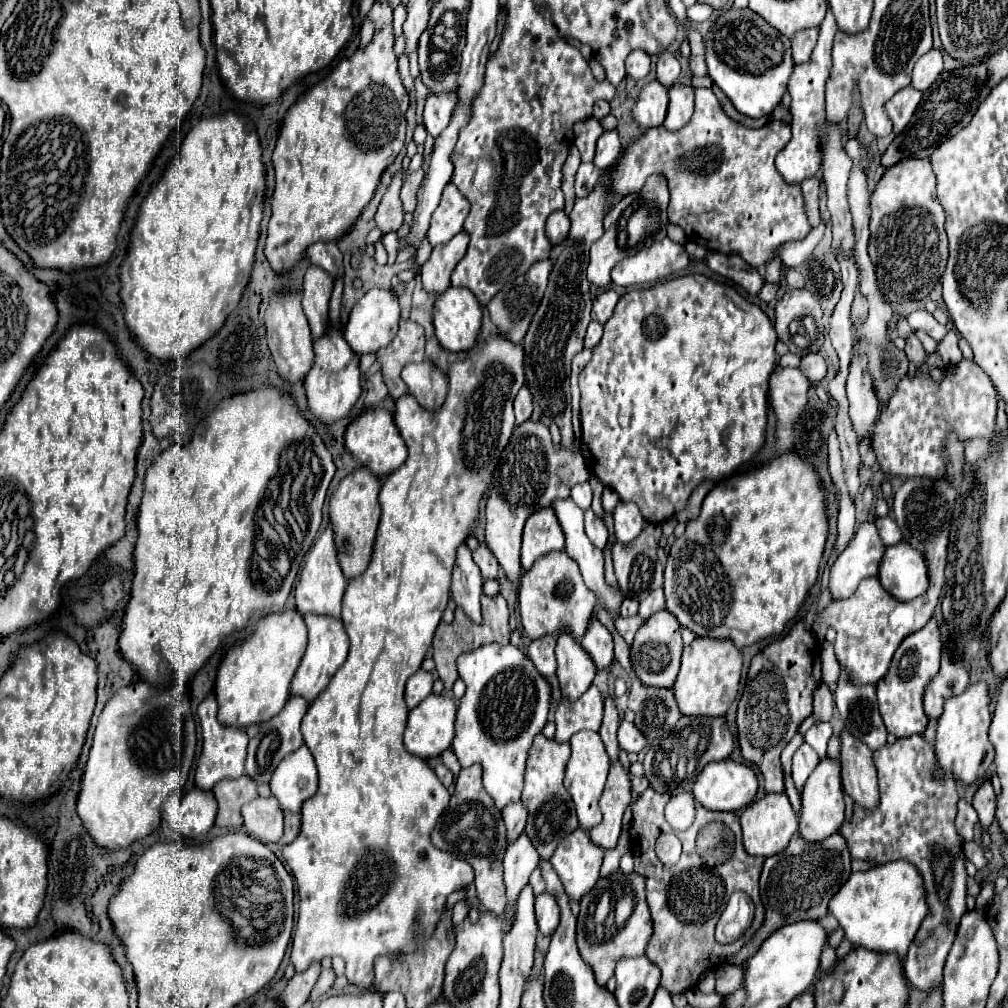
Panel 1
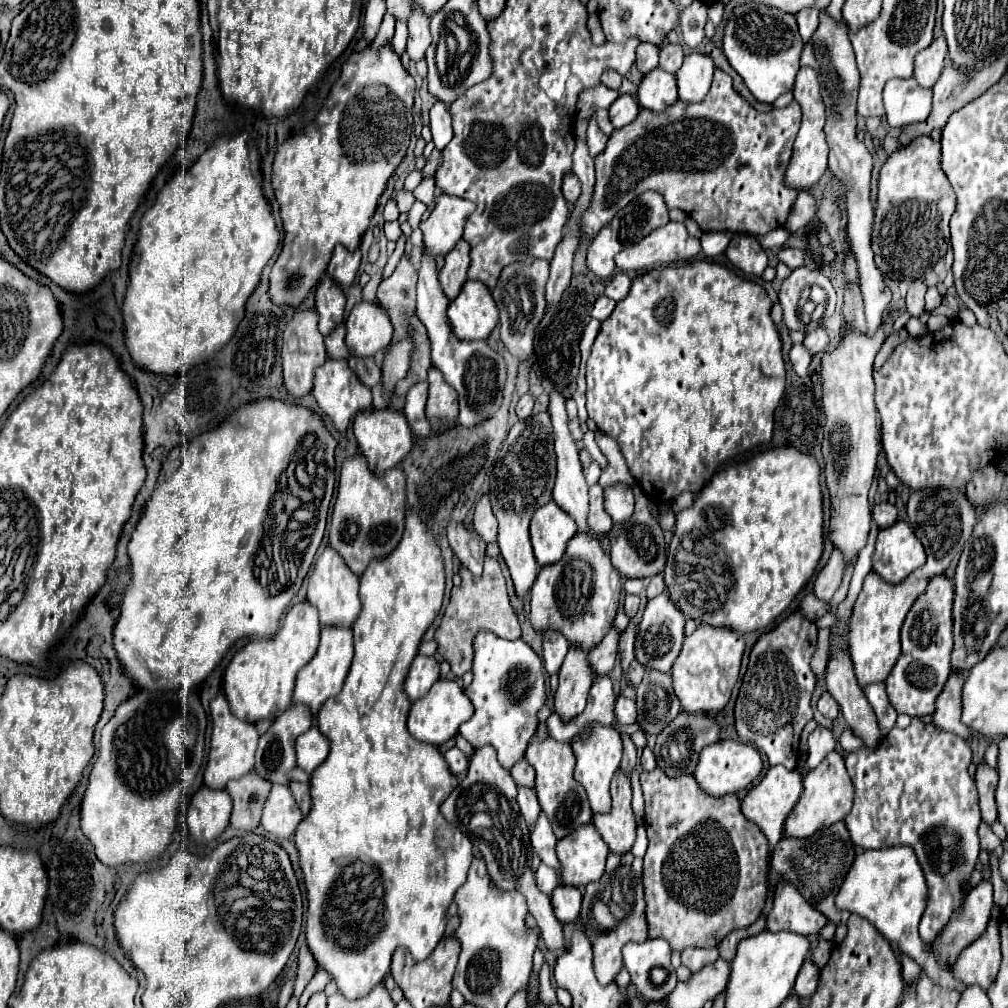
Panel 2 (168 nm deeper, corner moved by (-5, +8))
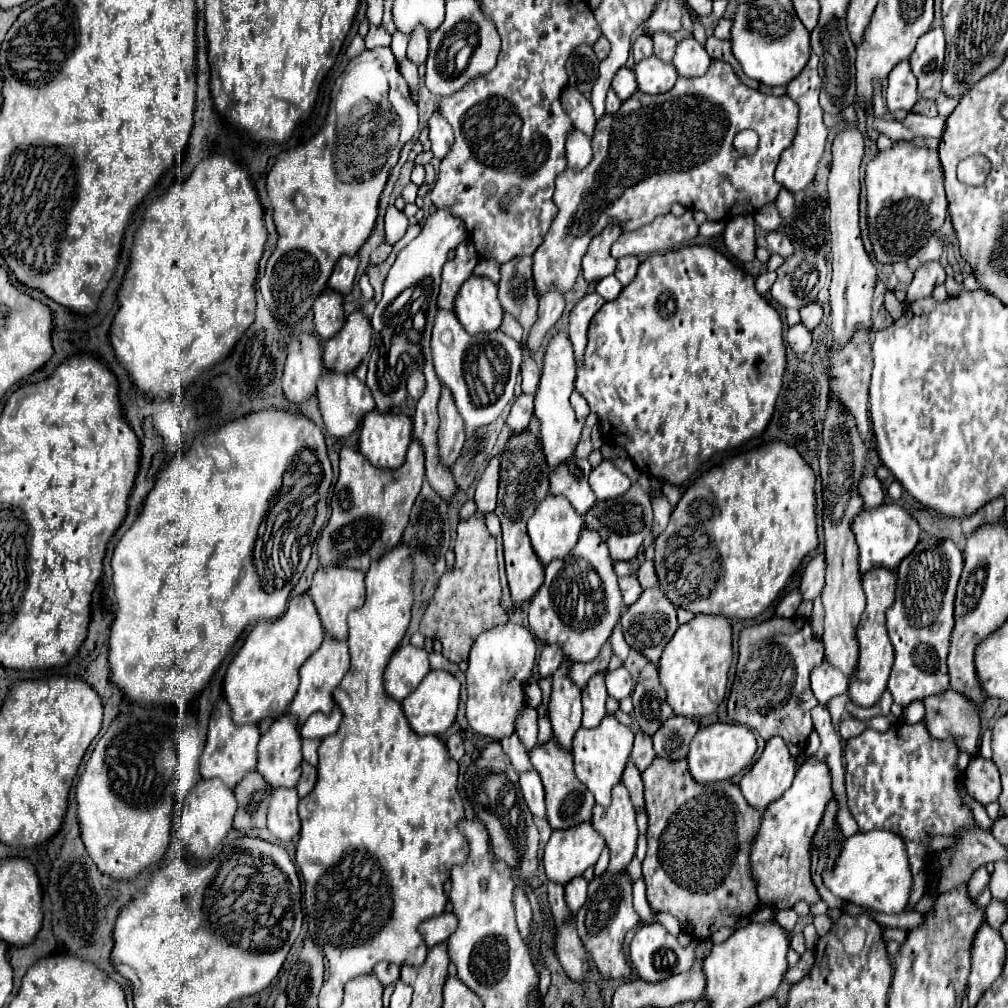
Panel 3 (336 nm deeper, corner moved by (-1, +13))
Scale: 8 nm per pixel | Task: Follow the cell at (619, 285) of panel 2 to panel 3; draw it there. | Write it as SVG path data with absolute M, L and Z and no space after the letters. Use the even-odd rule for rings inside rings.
M623 256L617 260L617 270L615 270L615 276L621 280L621 284L629 284L635 274L637 274L637 268L639 268L641 260L635 258L635 256Z

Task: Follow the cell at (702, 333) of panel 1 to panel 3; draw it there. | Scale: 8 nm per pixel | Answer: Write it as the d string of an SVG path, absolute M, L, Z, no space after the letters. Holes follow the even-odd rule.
M685 246L679 250L671 250L665 254L653 254L645 262L641 262L637 276L631 280L629 286L623 288L623 292L611 300L605 302L597 314L593 316L587 332L587 346L583 352L583 364L577 370L575 378L575 390L587 400L591 412L597 416L609 416L609 440L615 446L621 446L629 458L639 466L643 472L647 472L651 478L659 478L671 484L683 484L689 480L689 476L701 466L705 458L709 458L715 450L727 450L743 444L751 436L763 434L767 428L771 414L775 410L775 400L779 396L779 390L783 386L783 322L779 318L779 312L767 302L765 296L761 296L755 290L755 278L735 266L729 258L725 258L721 252L717 252L711 246Z

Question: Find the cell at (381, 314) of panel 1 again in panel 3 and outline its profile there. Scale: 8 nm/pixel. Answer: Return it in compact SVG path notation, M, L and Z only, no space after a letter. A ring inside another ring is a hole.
M353 312L347 316L341 332L325 342L323 364L331 372L353 372L363 356L369 352L371 344L371 322L363 312Z

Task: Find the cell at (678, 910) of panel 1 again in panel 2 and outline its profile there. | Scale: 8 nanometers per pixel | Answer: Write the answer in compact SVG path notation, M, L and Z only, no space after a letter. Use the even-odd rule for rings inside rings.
M659 767L651 773L641 773L641 789L643 789L643 799L645 799L645 817L643 823L647 827L647 837L649 837L649 847L643 857L643 885L645 885L645 901L647 901L647 923L649 923L649 937L661 937L669 941L671 951L683 953L687 947L715 947L727 933L739 929L739 927L749 927L761 913L767 897L767 857L769 857L769 843L765 835L749 823L743 813L741 813L741 801L737 795L723 795L723 797L711 797L707 795L691 775L681 775L681 777L667 777Z

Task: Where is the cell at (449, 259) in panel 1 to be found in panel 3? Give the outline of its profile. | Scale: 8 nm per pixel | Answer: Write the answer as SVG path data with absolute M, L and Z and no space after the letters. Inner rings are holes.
M465 240L463 244L457 246L455 258L443 266L441 292L439 292L439 300L437 300L441 310L453 310L455 296L457 296L459 288L463 286L463 282L471 276L477 262L479 262L479 256L477 256L477 250L473 248L471 240Z

